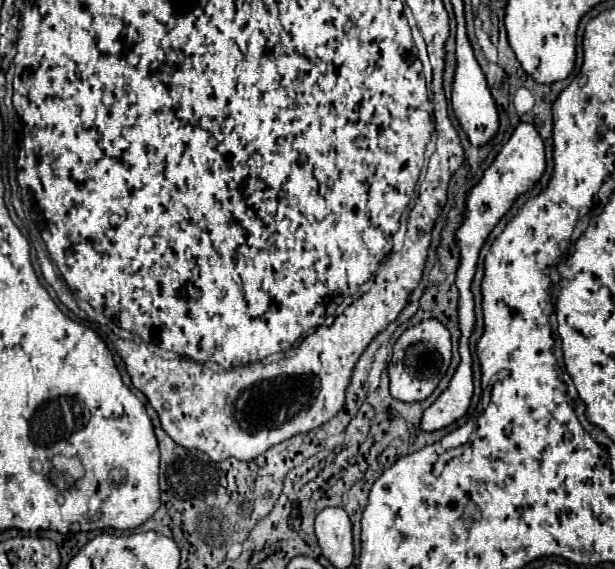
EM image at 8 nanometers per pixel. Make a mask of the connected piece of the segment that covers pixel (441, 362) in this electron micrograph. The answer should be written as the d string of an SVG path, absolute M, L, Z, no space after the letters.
M426 319L408 327L394 343L394 355L388 365L390 395L398 401L424 401L438 385L450 365L450 333L438 319Z

